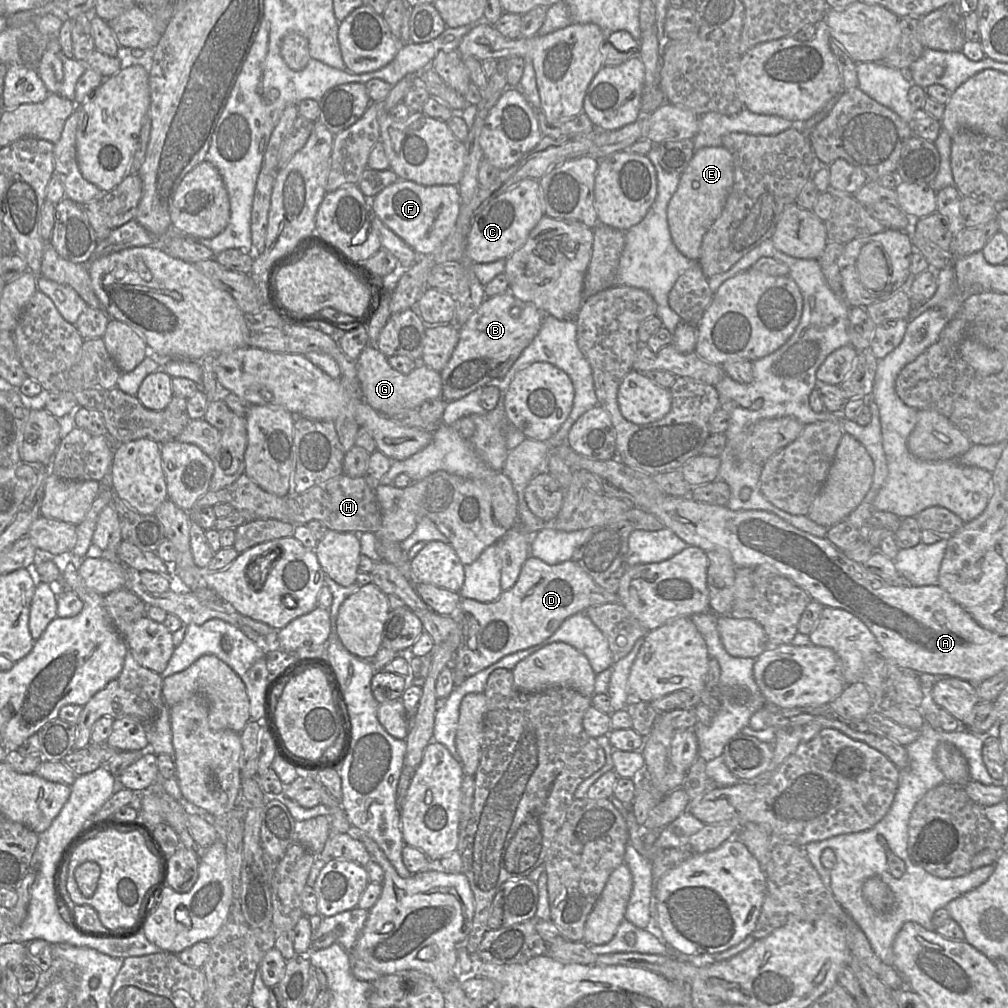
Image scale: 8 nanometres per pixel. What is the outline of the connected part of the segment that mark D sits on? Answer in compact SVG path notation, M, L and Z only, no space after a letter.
M529 556L521 568L516 583L509 590L502 591L495 601L481 603L470 598L461 599L456 616L462 629L462 643L449 665L454 669L454 685L459 685L466 678L486 669L507 655L542 643L568 617L585 612L591 606L618 602L617 593L610 593L600 587L573 560L549 565L534 556Z

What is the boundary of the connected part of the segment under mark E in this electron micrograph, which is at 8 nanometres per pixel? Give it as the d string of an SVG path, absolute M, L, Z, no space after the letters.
M724 146L695 151L672 196L667 219L672 240L687 258L699 261L704 235L720 216L734 183L733 157Z

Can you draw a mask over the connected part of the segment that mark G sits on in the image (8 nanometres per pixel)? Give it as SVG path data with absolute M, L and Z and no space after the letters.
M367 345L356 360L358 379L363 399L383 415L392 415L403 410L419 409L427 400L443 399L440 372L420 364L409 374L395 370L376 346Z

